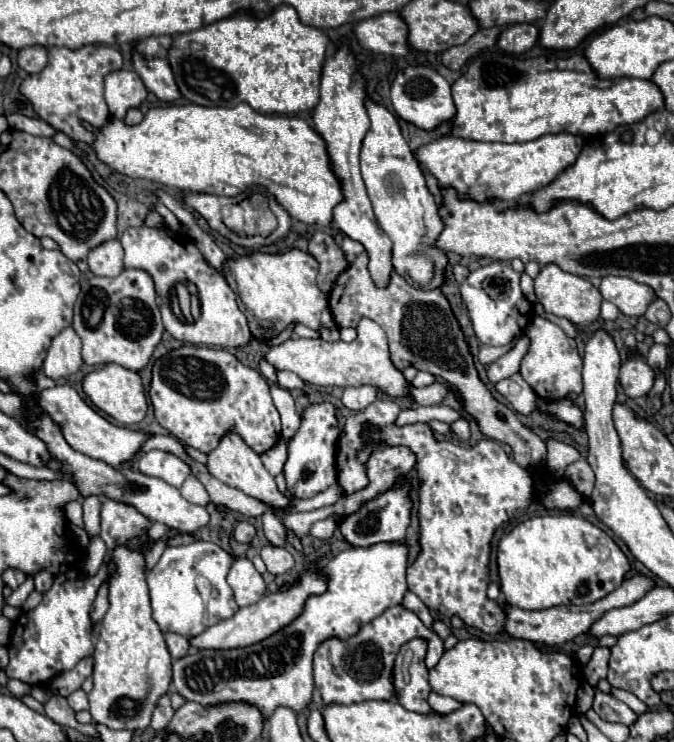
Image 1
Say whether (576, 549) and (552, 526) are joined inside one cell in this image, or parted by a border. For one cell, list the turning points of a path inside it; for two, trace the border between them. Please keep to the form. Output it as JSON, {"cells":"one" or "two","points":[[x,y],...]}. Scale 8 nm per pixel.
{"cells":"one","points":[[571,549]]}

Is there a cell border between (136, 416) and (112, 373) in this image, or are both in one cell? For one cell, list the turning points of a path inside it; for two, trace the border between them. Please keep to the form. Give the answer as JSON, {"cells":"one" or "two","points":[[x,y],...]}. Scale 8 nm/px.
{"cells":"one","points":[[126,411]]}

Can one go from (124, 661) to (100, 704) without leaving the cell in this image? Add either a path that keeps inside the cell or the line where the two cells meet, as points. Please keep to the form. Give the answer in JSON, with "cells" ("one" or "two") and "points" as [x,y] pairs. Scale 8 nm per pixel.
{"cells":"one","points":[[105,701]]}

